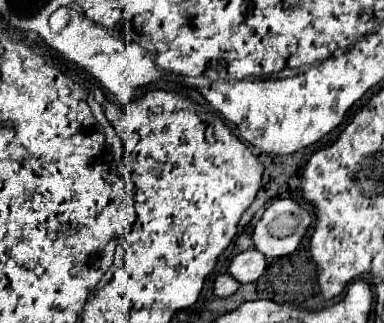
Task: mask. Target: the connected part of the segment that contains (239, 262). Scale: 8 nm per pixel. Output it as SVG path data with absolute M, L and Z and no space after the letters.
M245 250L241 254L237 254L233 260L231 260L231 266L229 266L229 274L233 278L237 278L241 284L247 284L247 282L255 282L263 272L265 272L265 254L261 254L259 250Z

